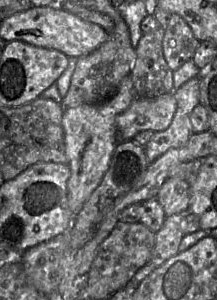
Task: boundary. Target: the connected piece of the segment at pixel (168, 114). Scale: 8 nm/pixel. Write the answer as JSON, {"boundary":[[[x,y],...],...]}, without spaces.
{"boundary":[[[173,92],[156,98],[136,96],[129,107],[116,116],[117,143],[132,140],[143,130],[166,130],[177,108]]]}

